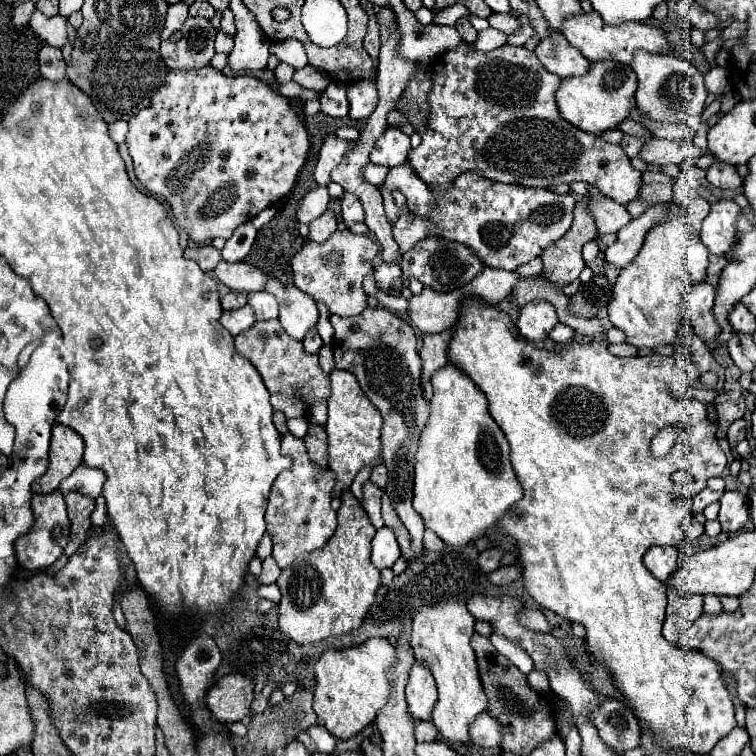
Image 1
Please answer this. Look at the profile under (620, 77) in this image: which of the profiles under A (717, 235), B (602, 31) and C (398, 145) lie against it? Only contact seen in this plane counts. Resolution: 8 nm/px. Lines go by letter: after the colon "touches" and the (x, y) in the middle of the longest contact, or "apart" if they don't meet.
A: apart
B: touches (613, 60)
C: apart

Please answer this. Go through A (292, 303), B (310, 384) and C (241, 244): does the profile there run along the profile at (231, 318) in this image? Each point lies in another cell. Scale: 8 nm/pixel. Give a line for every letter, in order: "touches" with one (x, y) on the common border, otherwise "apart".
A: apart
B: touches (245, 329)
C: apart

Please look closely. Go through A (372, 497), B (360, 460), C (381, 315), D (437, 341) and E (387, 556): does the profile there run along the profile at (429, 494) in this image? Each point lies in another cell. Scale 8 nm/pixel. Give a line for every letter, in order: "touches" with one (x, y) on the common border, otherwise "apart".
A: apart
B: apart
C: touches (413, 468)
D: touches (432, 376)
E: apart

